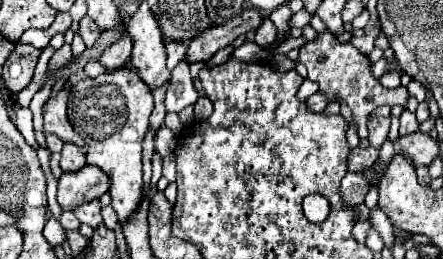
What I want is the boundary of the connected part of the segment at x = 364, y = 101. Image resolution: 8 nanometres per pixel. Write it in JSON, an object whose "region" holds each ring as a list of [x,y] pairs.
{"region":[[[331,32],[321,34],[315,42],[307,42],[303,48],[299,48],[299,62],[305,64],[307,72],[309,72],[309,80],[317,82],[321,92],[327,94],[329,100],[333,100],[335,96],[339,96],[353,112],[353,124],[357,128],[357,134],[365,140],[367,138],[367,118],[369,114],[383,106],[405,106],[407,104],[407,88],[399,86],[395,90],[387,90],[379,84],[379,80],[373,78],[371,74],[371,62],[365,54],[361,54],[355,46],[351,44],[341,44]]]}

